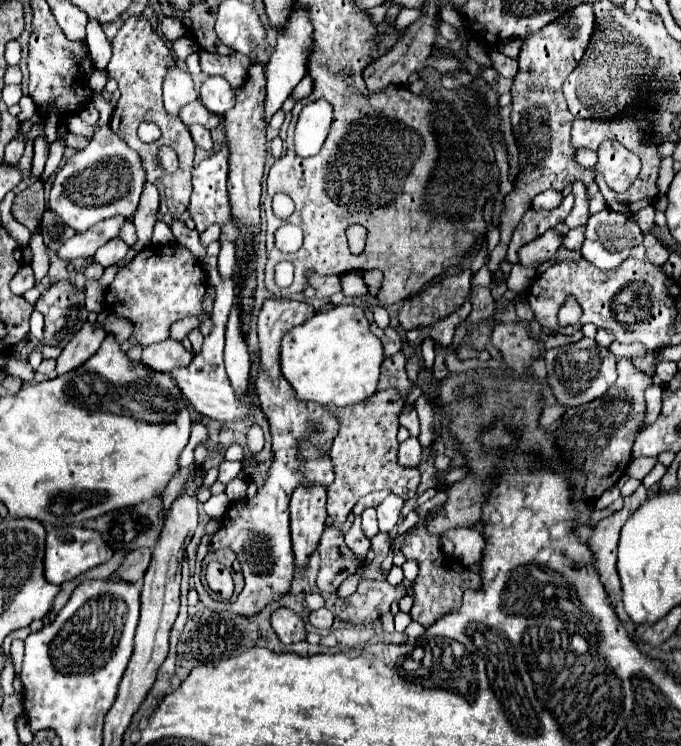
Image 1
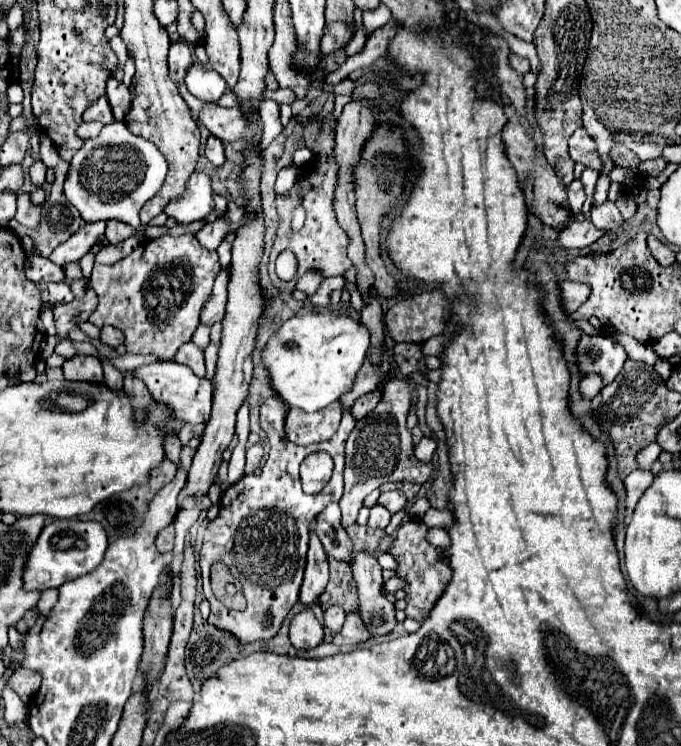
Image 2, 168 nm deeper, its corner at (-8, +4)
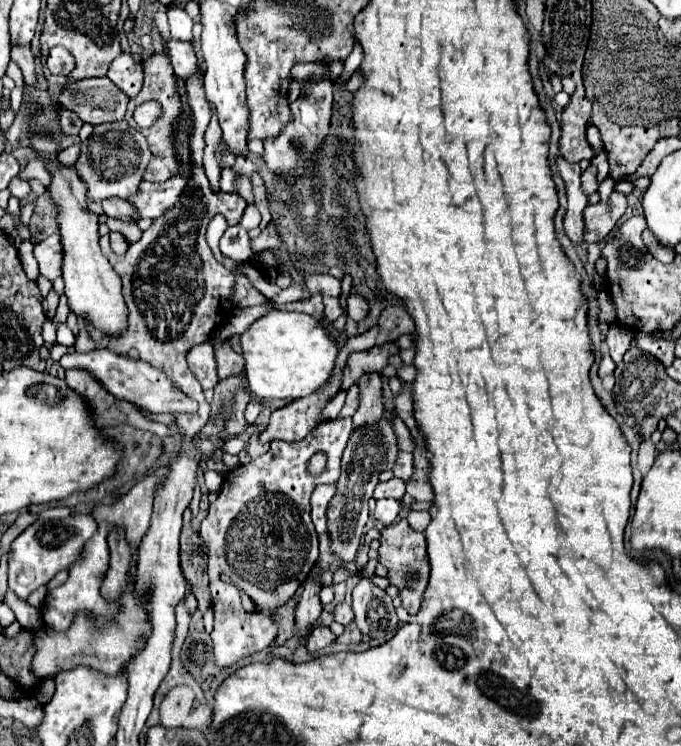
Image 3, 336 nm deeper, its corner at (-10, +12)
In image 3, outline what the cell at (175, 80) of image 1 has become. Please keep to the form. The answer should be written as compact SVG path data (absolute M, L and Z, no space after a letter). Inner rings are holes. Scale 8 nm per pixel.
M169 6L167 16L169 16L169 26L171 26L171 38L191 40L193 20L185 14L185 10L177 8L177 6Z

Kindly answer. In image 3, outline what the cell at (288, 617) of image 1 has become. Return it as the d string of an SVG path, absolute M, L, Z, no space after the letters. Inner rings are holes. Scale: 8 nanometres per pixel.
M315 626L309 632L309 636L305 640L305 646L307 646L309 652L317 652L317 650L325 648L327 644L331 644L333 640L335 640L335 634L327 626Z

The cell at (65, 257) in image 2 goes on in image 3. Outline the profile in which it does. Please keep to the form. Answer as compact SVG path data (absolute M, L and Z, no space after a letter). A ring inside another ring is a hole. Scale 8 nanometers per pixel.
M59 234L49 236L47 240L35 244L35 258L39 262L39 274L49 278L51 282L61 276L63 268L63 246L59 242Z

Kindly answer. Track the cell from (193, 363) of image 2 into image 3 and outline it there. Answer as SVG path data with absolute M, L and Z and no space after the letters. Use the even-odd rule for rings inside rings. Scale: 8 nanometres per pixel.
M197 344L195 348L191 348L191 352L187 352L187 364L205 390L217 384L217 364L211 344Z

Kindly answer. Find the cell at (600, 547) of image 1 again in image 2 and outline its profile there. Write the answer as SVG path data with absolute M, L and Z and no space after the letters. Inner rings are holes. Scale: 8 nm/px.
M635 470L625 478L625 488L627 488L627 510L633 512L635 504L643 496L643 492L651 486L653 474L651 470Z

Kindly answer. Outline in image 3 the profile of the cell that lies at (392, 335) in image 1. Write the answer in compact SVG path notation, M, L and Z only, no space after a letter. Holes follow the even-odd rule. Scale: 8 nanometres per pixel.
M342 391L329 402L327 410L323 410L325 420L333 420L333 418L339 416L339 412L341 412L341 408L343 408L343 404L345 404L345 398L347 398L347 391Z

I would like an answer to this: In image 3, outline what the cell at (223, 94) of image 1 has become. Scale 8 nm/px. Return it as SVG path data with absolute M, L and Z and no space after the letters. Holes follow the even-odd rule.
M171 38L167 48L169 48L173 70L179 78L187 78L191 76L191 72L195 72L195 68L201 68L191 42L177 42Z

